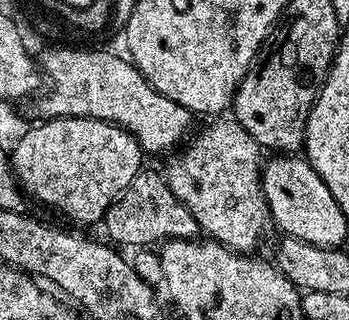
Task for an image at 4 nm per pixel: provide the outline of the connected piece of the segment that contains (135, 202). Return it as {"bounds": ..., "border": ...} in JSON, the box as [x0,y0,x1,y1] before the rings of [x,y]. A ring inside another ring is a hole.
{"bounds":[102,167,200,246],"border":[[[148,167],[141,168],[130,187],[104,213],[102,228],[108,232],[107,240],[120,245],[153,245],[159,246],[165,241],[190,241],[200,233],[200,224],[190,215],[190,211],[170,191],[164,182],[163,172],[156,173]],[[120,244],[120,245],[119,245]]]}

